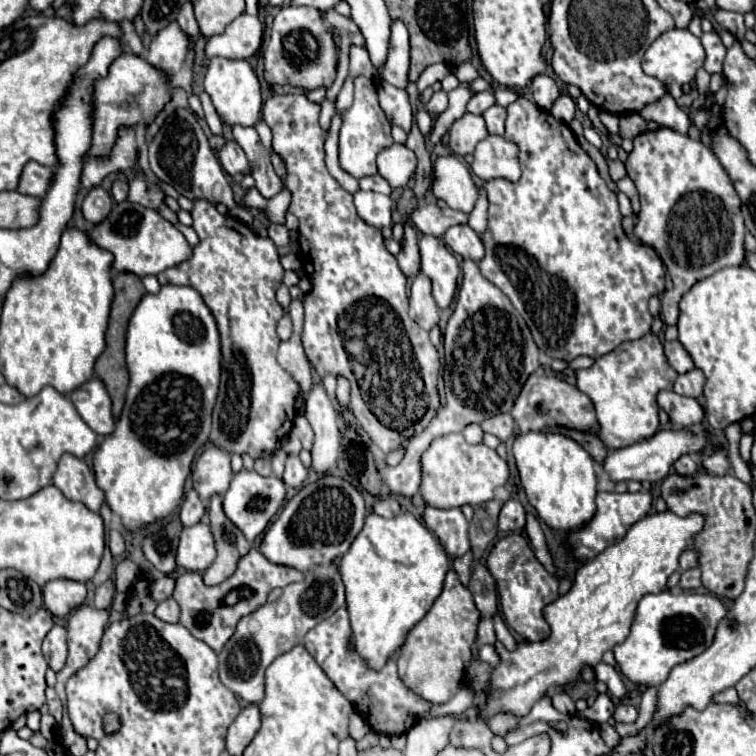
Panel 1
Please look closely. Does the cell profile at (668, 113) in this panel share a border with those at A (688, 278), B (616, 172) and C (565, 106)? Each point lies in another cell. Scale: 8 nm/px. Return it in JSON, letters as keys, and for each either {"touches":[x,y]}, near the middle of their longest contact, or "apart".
{"A":{"touches":[674,130]},"B":"apart","C":"apart"}

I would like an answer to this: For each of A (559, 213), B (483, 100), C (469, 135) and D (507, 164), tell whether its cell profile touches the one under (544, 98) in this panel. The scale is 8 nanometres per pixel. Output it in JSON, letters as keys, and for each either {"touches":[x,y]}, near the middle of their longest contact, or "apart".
{"A":{"touches":[538,105]},"B":"apart","C":"apart","D":"apart"}

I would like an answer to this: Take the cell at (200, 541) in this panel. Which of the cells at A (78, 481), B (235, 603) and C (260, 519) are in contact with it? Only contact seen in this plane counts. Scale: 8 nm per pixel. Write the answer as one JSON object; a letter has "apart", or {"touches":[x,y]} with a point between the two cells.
{"A":"apart","B":{"touches":[194,571]},"C":"apart"}

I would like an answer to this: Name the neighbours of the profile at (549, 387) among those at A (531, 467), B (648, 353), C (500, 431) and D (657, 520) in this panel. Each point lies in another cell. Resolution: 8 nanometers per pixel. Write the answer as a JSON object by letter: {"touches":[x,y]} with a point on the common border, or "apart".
{"A":{"touches":[537,431]},"B":{"touches":[593,405]},"C":{"touches":[513,421]},"D":"apart"}

